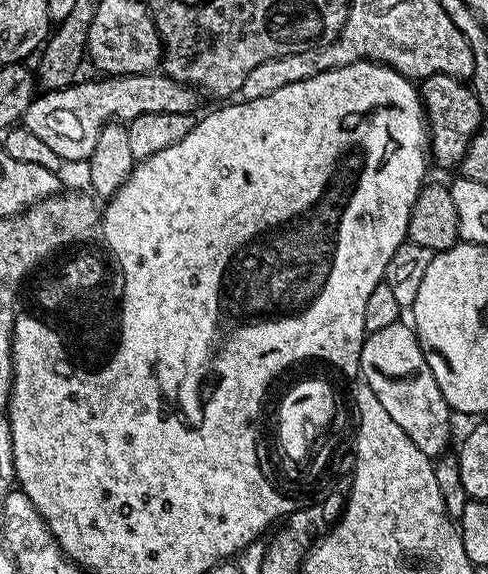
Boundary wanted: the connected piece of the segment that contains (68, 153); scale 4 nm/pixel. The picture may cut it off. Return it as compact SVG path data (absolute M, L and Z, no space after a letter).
M164 73L148 75L114 75L112 77L97 77L90 83L76 81L67 88L58 91L46 91L38 94L23 116L23 125L35 137L47 141L47 146L55 149L55 153L65 161L88 160L95 153L95 141L99 141L105 124L113 121L128 121L143 113L187 113L193 115L197 107L198 92L190 84L181 83Z

